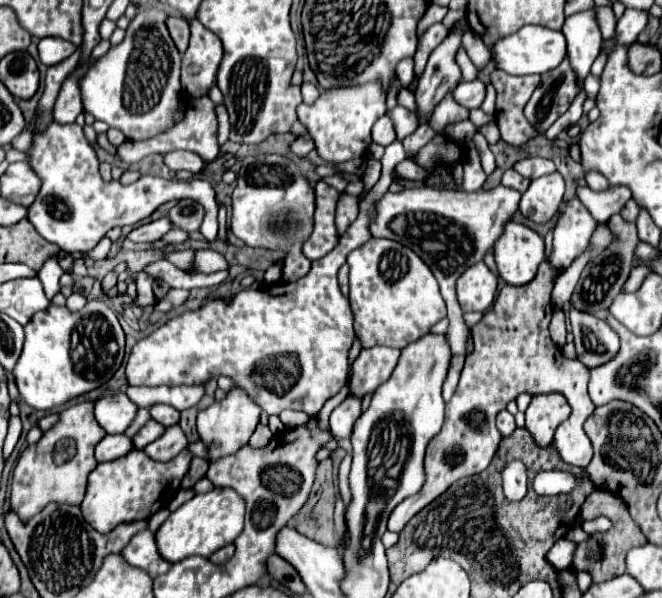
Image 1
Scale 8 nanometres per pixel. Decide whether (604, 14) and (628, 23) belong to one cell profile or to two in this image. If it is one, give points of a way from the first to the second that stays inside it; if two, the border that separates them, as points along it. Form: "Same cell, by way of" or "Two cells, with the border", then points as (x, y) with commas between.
Two cells, with the border (604, 39), (609, 39), (610, 37), (612, 37), (612, 35), (614, 35), (618, 19)

